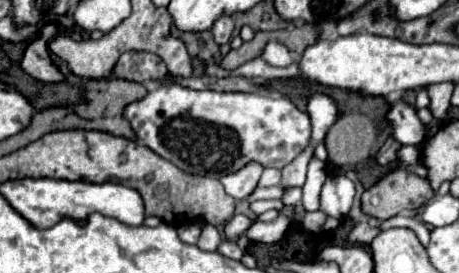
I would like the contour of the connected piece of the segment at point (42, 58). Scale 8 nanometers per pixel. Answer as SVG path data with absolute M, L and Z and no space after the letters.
M57 23L45 25L41 29L41 35L37 39L33 39L23 51L21 67L37 81L47 81L47 83L63 81L63 75L59 73L59 69L51 69L51 57L47 51L47 41L53 35L57 35L57 31L59 31Z

